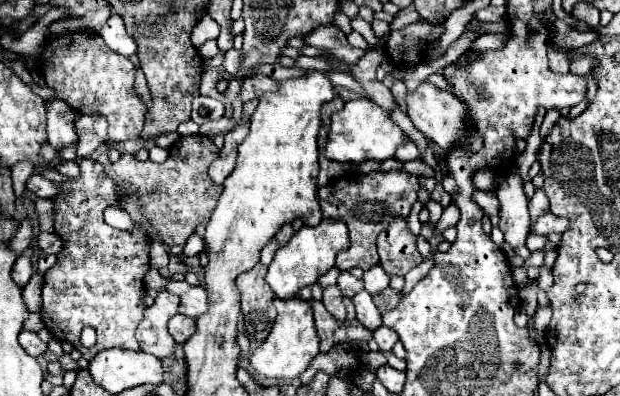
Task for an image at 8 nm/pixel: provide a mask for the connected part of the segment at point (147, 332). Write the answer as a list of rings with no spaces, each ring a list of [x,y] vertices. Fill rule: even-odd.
[[[162,290],[154,304],[144,310],[144,318],[136,328],[136,340],[142,352],[148,352],[156,358],[166,358],[174,354],[174,340],[166,330],[168,320],[178,312],[178,298]]]

